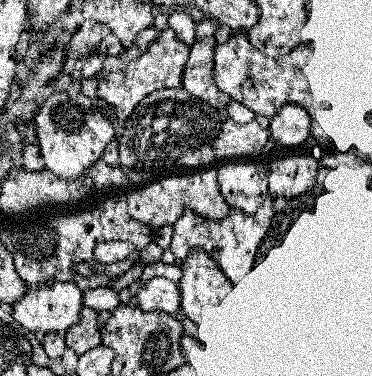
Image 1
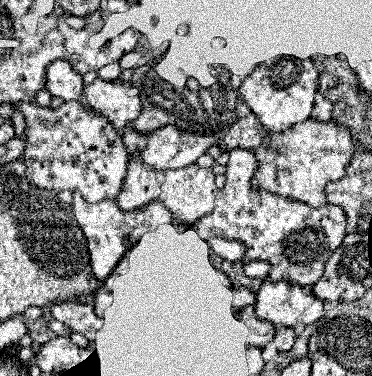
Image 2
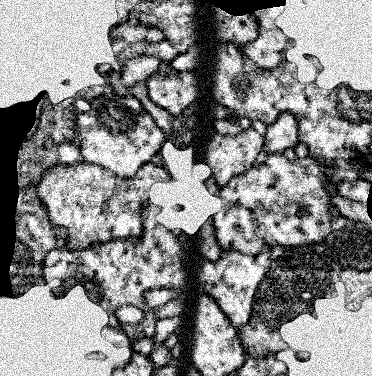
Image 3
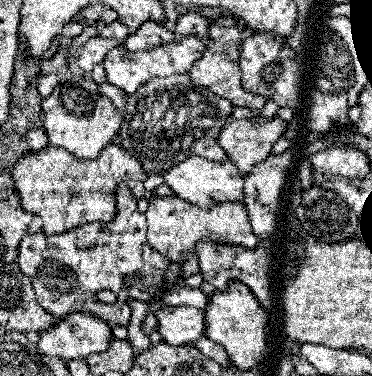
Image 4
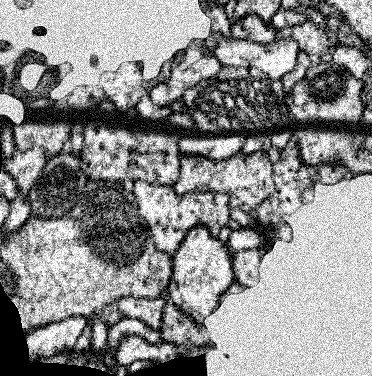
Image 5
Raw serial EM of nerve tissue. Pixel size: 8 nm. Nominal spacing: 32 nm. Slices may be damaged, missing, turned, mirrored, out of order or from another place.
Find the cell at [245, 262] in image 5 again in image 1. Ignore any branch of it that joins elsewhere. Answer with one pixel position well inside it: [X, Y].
[159, 295]

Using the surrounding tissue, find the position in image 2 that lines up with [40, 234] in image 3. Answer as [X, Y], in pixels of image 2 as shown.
[349, 193]

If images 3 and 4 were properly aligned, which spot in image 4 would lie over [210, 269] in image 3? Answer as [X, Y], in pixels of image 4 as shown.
[246, 255]

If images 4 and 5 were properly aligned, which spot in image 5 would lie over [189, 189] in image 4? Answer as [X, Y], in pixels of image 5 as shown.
[229, 143]

